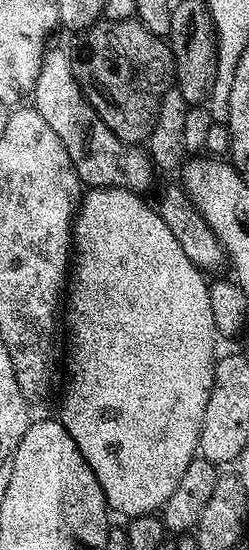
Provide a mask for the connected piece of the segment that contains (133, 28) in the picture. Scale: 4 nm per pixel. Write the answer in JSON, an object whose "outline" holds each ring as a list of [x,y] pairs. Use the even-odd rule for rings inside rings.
{"outline":[[[100,20],[93,27],[85,29],[74,37],[75,49],[70,49],[73,78],[77,78],[83,96],[91,103],[93,110],[127,144],[142,145],[151,135],[155,119],[159,113],[165,94],[175,84],[175,55],[171,53],[171,45],[157,34],[149,34],[140,20],[125,22],[109,22]]]}

